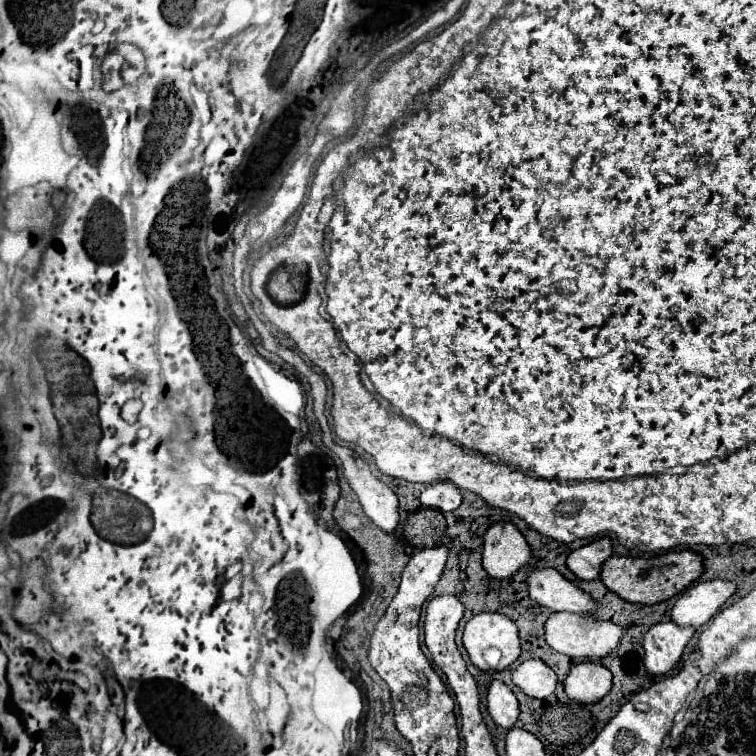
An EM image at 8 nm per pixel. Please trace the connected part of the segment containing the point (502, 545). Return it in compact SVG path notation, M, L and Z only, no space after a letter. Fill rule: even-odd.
M497 522L483 536L483 568L493 578L511 578L531 558L523 534L511 522Z

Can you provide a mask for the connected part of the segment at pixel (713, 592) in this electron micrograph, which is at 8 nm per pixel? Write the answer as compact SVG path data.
M709 580L689 586L675 602L671 620L681 626L699 628L733 596L737 586L729 580Z

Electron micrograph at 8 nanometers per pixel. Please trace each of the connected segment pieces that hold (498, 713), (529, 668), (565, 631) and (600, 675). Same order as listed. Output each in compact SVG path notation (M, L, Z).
M493 680L487 690L487 708L491 718L501 728L513 728L519 718L519 702L511 688L501 680Z
M525 660L513 670L513 684L519 686L531 698L547 698L553 694L557 676L543 660Z
M553 612L545 622L545 640L555 650L569 658L599 658L617 648L623 630L613 622L603 622L593 616L571 614L571 612Z
M595 662L573 664L565 678L565 692L581 704L599 702L611 690L611 672Z

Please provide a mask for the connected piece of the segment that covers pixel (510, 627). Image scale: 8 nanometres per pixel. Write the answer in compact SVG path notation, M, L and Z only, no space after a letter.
M481 612L473 616L463 630L463 644L471 656L471 662L487 672L501 671L511 666L521 654L517 626L513 624L513 620L509 620L505 614L499 612Z

